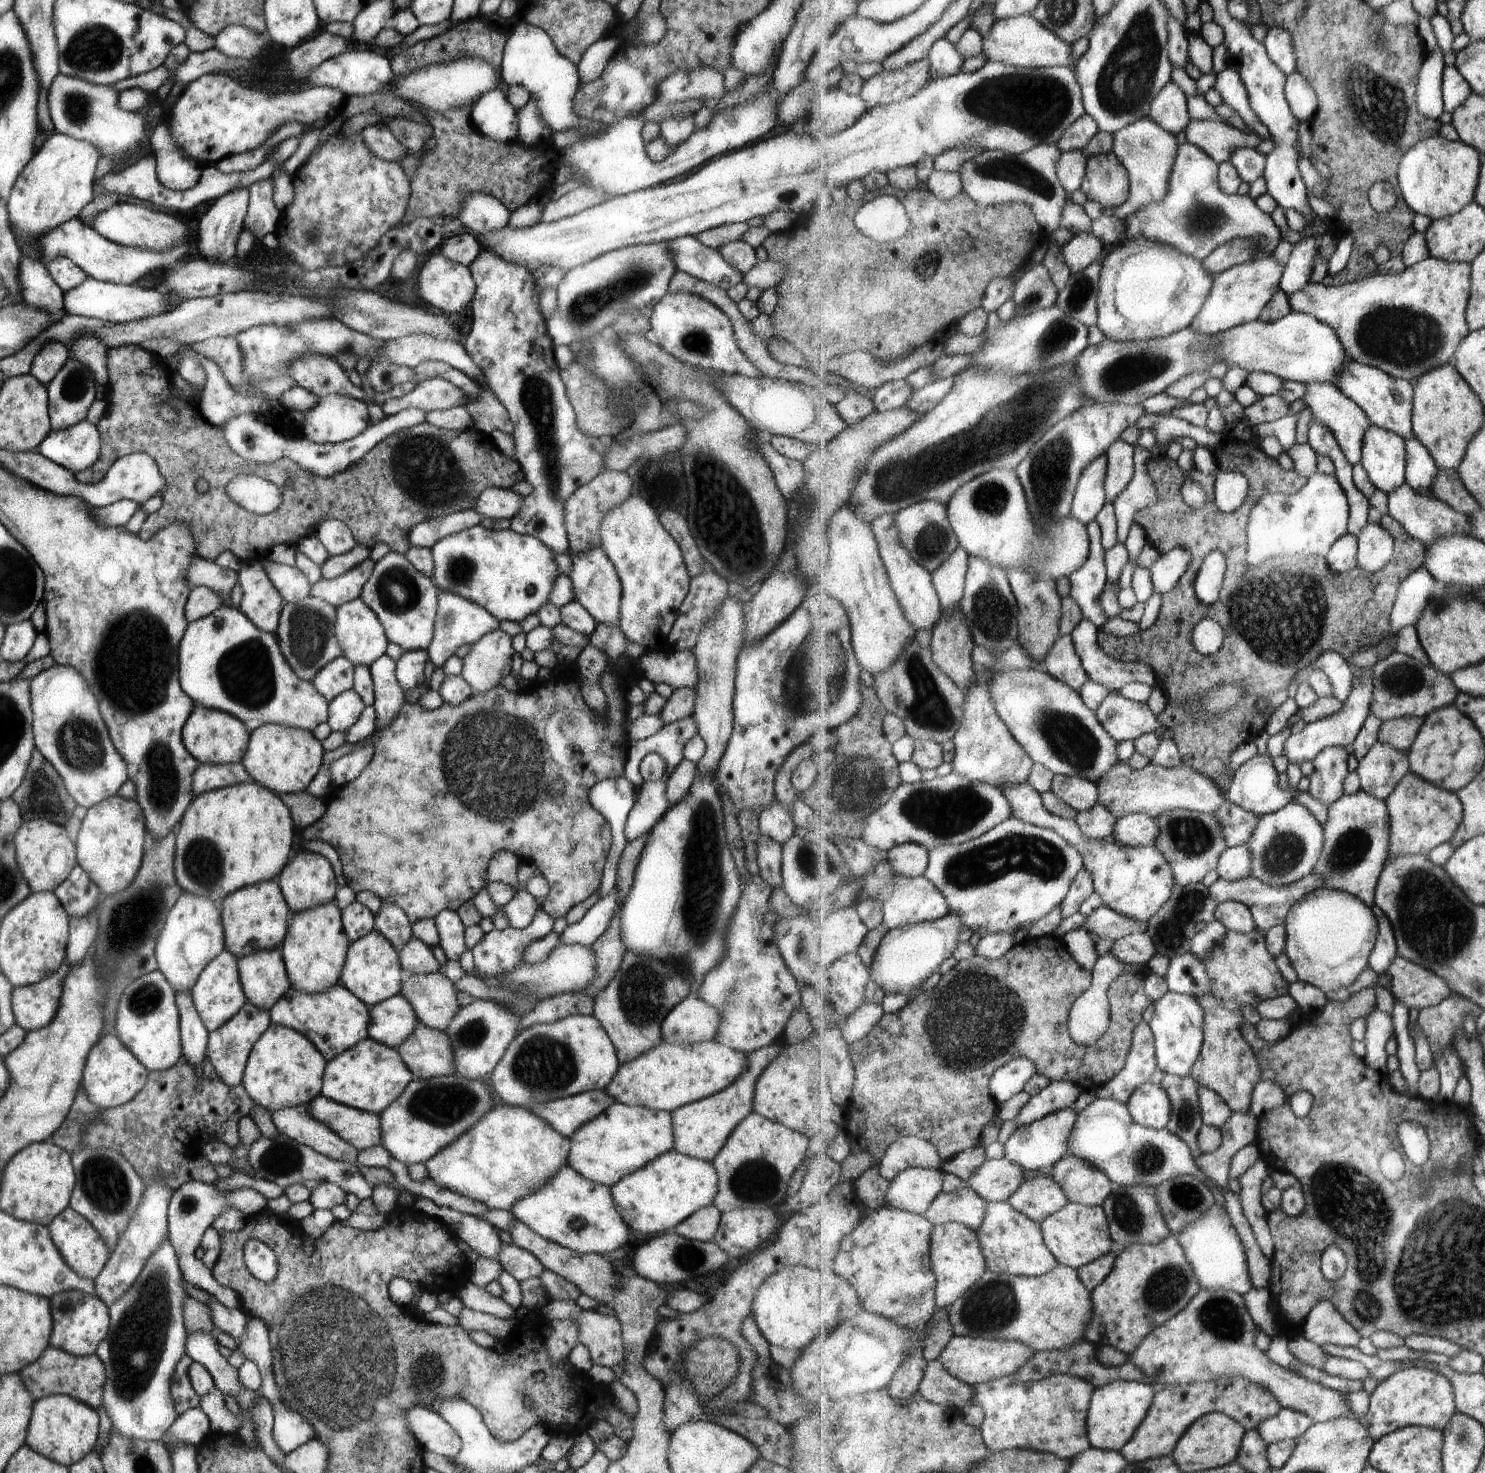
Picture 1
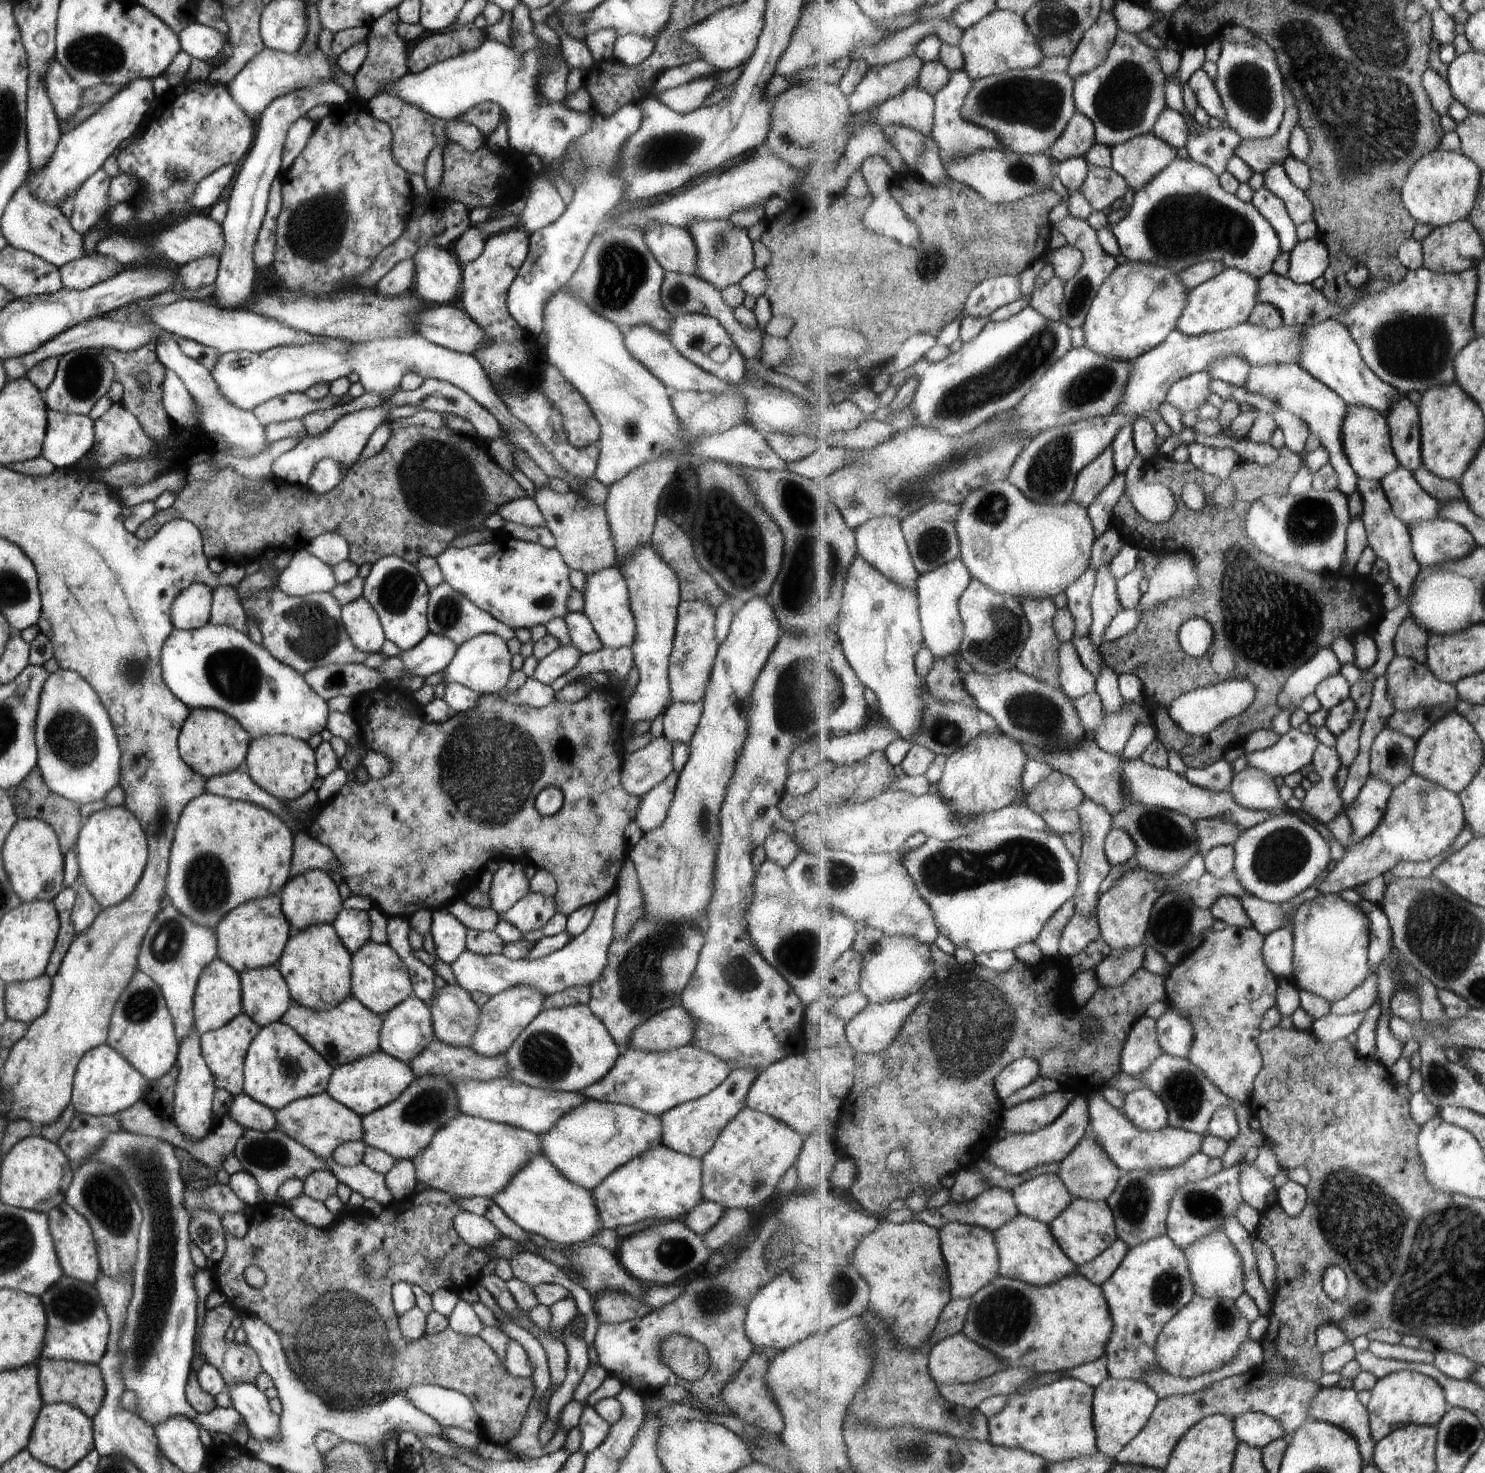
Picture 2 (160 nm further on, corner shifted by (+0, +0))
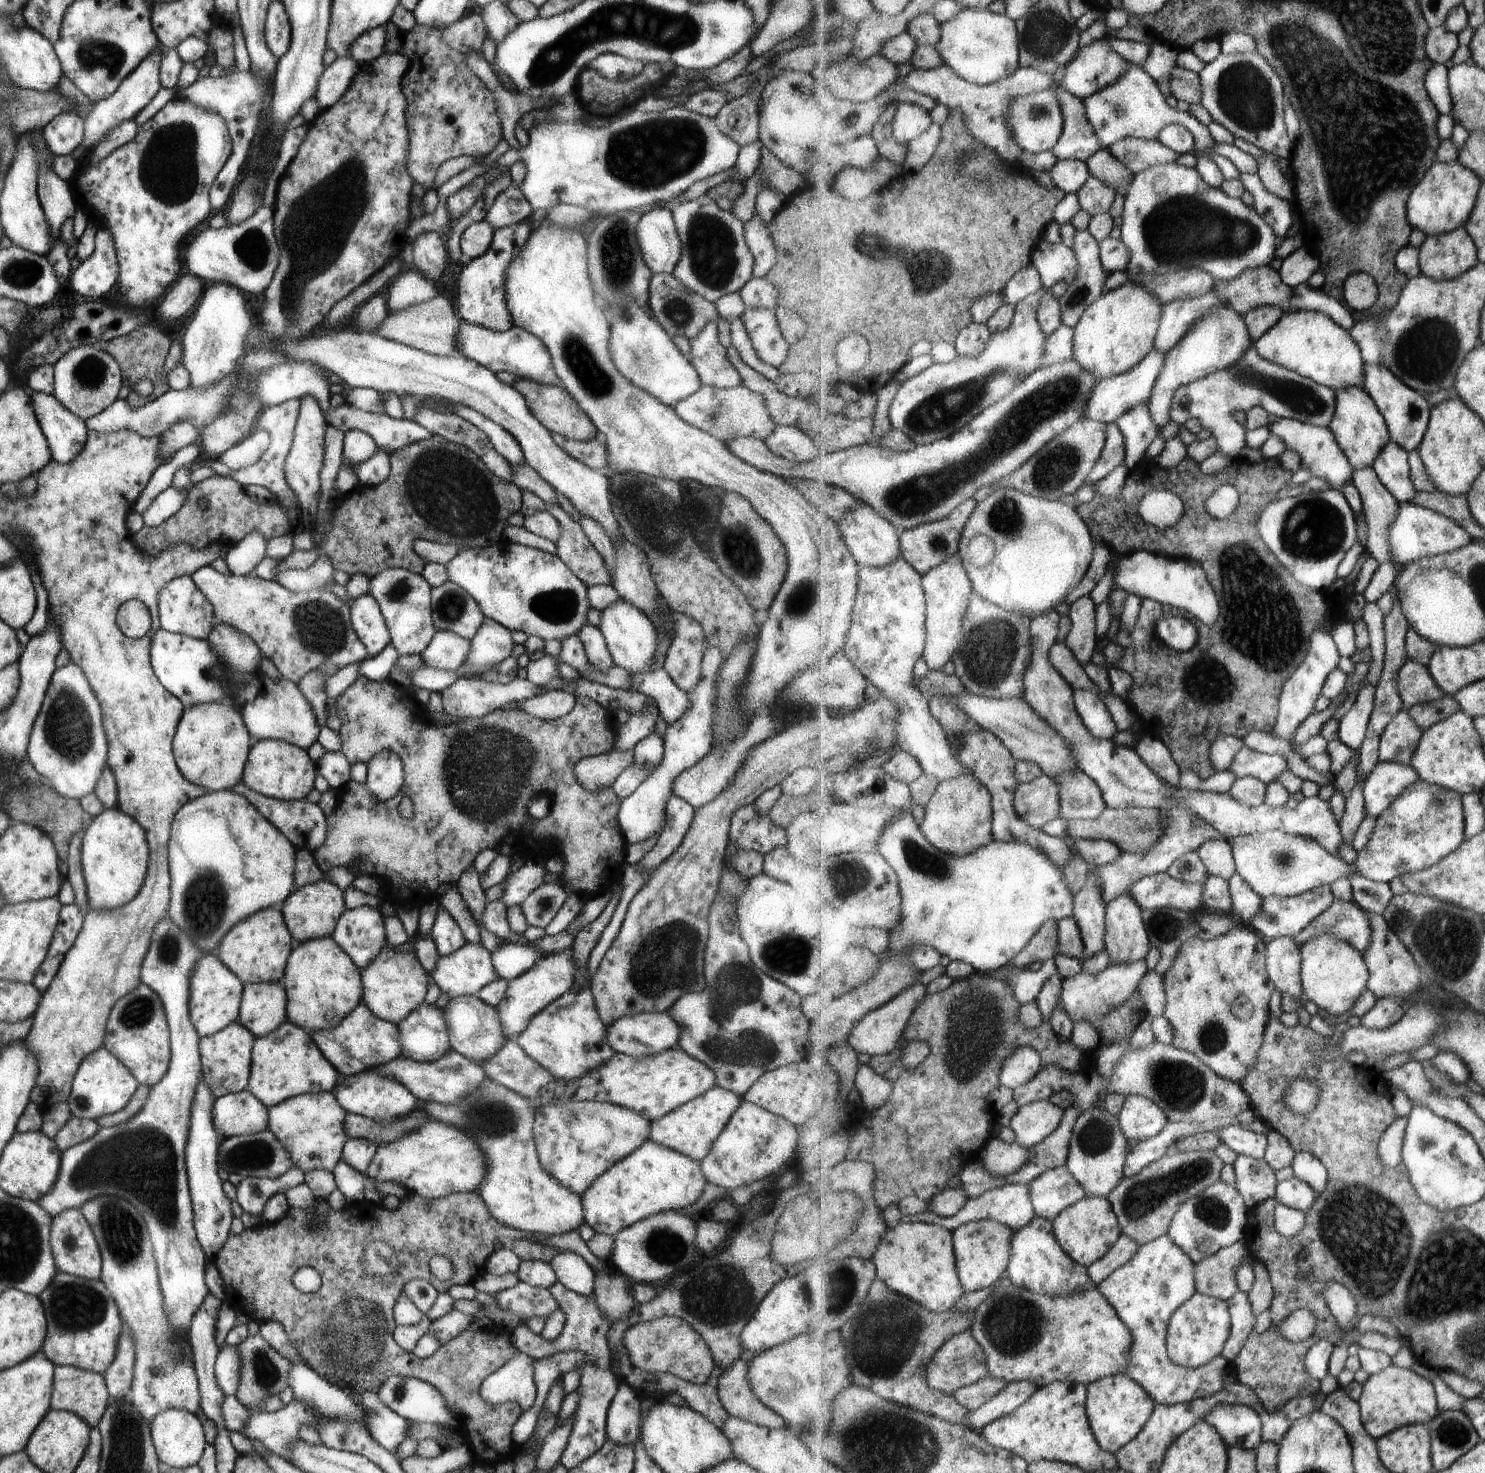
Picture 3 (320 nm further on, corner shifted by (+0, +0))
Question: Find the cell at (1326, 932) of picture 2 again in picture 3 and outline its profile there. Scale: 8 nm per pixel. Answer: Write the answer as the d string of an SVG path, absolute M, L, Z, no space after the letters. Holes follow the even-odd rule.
M1331 930L1311 938L1309 942L1305 942L1300 947L1302 950L1302 986L1305 999L1312 1001L1318 1008L1341 1017L1345 1012L1350 1012L1359 996L1368 990L1370 973L1367 967L1366 957L1364 953L1359 952L1357 948L1351 946L1351 942L1347 944L1345 940L1337 938Z

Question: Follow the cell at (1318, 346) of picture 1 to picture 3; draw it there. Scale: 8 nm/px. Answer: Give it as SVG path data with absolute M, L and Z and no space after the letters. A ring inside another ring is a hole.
M1153 350L1146 359L1141 360L1141 364L1137 364L1130 372L1099 380L1087 400L1087 410L1085 410L1083 418L1105 422L1109 426L1117 423L1119 418L1125 416L1131 408L1139 408L1141 404L1148 406L1153 398L1153 392L1159 384L1159 376L1163 374L1165 368L1167 368L1167 352Z

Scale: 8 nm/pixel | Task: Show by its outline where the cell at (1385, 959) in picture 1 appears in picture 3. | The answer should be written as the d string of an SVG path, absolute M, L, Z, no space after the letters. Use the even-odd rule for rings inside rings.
M1336 899L1327 912L1309 924L1294 940L1301 947L1311 938L1321 936L1329 930L1347 944L1351 942L1351 946L1361 953L1367 952L1373 940L1373 926L1367 916L1367 910L1363 910L1354 901L1346 902L1340 899Z

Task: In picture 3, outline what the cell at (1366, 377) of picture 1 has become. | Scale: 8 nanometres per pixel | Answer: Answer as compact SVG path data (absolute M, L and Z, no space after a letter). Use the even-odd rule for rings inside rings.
M1296 311L1286 314L1262 338L1255 341L1259 356L1289 368L1302 376L1315 380L1339 392L1345 388L1365 388L1365 361L1362 349L1352 337L1352 332L1345 330L1327 314L1315 311Z

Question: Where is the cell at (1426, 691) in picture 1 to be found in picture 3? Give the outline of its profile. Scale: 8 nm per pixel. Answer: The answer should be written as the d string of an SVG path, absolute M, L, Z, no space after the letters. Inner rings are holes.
M1410 659L1399 670L1397 684L1399 684L1399 696L1406 709L1419 704L1421 706L1431 704L1447 696L1447 692L1440 688L1431 676L1430 670L1418 661Z

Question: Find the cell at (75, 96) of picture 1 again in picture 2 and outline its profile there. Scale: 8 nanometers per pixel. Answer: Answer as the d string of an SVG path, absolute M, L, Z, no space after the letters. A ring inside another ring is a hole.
M51 59L43 75L47 98L51 101L57 120L67 120L81 105L82 89L71 80L67 71L56 61Z

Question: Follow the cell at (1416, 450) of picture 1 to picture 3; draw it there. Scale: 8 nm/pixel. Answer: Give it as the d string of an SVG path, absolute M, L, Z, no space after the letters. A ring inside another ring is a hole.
M1365 363L1365 388L1373 398L1382 413L1390 432L1391 441L1395 442L1405 452L1416 451L1424 441L1430 427L1430 411L1432 406L1425 400L1425 394L1416 392L1401 380L1391 370L1383 366L1373 366Z

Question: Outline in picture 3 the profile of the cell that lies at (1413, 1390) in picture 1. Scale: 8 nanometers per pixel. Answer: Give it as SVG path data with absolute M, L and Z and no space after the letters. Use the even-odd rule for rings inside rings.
M1391 1366L1379 1374L1371 1375L1358 1402L1361 1406L1363 1425L1377 1440L1402 1427L1429 1425L1441 1414L1435 1386L1412 1368L1406 1370Z

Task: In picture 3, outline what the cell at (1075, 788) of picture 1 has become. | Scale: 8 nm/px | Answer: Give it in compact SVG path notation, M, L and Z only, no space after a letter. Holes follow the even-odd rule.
M1042 775L1031 783L1019 783L1015 790L1015 810L1033 828L1042 830L1047 822L1061 816L1061 792L1057 782Z

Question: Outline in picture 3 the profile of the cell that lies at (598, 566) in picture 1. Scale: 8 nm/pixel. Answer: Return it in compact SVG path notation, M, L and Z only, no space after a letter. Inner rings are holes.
M621 598L599 612L598 629L605 641L612 665L623 668L628 674L648 672L657 648L656 628L652 622L640 610Z

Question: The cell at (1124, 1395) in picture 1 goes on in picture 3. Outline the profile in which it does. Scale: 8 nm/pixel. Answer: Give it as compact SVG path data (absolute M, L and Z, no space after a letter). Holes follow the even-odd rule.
M1123 1374L1107 1376L1087 1387L1087 1413L1099 1445L1109 1453L1122 1451L1149 1423L1157 1404L1145 1388Z

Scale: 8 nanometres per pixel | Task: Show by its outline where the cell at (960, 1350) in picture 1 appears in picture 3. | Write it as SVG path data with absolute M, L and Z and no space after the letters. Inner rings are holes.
M965 1330L962 1334L951 1338L938 1351L938 1355L934 1357L928 1368L927 1375L929 1387L947 1396L952 1396L959 1388L970 1386L991 1376L986 1366L985 1352L981 1349L979 1342L974 1340L971 1330Z

